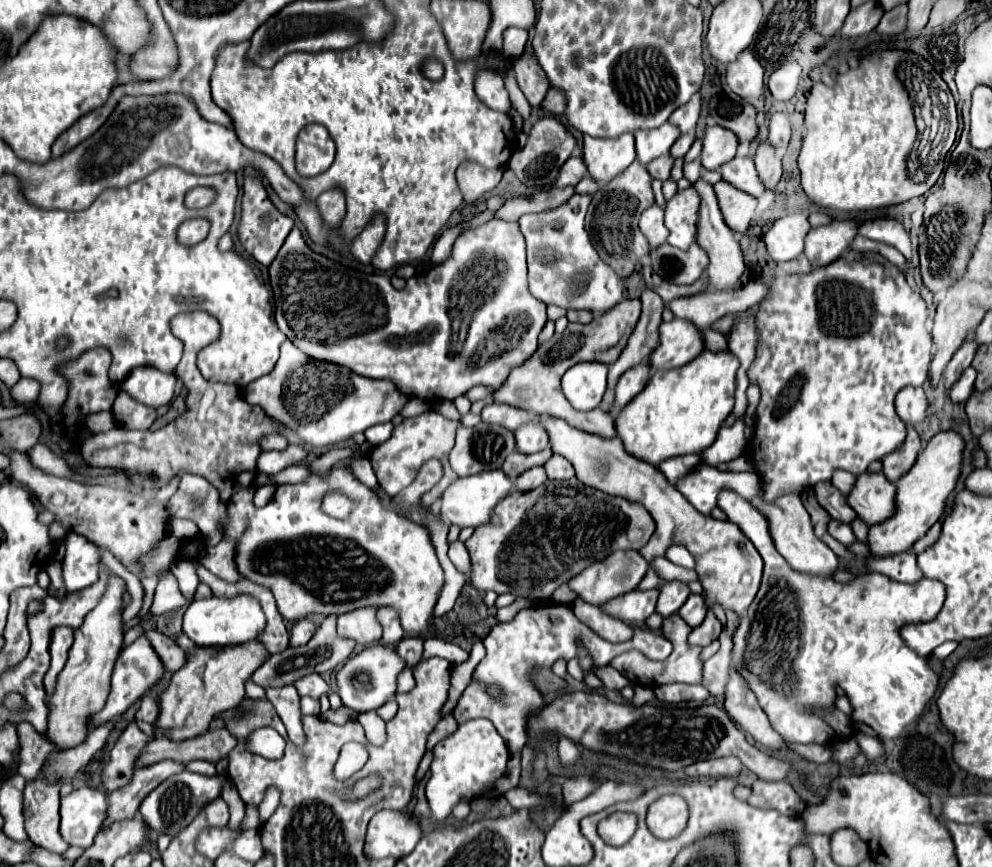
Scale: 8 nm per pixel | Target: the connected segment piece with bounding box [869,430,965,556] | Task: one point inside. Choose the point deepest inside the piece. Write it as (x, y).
(922, 493)

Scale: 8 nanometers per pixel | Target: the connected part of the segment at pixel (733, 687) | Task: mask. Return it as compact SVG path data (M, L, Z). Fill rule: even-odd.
M729 670L729 682L725 686L725 710L757 742L773 750L785 750L783 738L771 728L767 716L755 702L755 694L751 694L747 680L739 678L737 670Z

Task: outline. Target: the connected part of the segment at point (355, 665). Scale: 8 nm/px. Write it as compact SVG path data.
M373 644L365 648L361 654L347 660L347 664L337 672L339 696L347 708L357 712L369 712L383 706L397 692L397 676L405 668L405 662L395 654L395 648Z

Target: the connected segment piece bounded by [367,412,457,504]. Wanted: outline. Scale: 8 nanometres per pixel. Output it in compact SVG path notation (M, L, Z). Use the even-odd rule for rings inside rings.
M423 412L421 416L407 418L399 426L395 426L391 438L387 442L371 448L371 452L367 454L373 464L377 482L385 490L385 494L389 494L389 496L399 494L403 488L407 488L415 480L419 468L427 460L437 458L443 464L443 478L423 498L425 504L435 504L443 496L443 490L447 490L447 486L451 486L451 482L457 478L457 474L451 470L449 460L447 460L447 456L453 448L453 442L455 442L455 430L457 430L457 422L447 420L439 412Z

